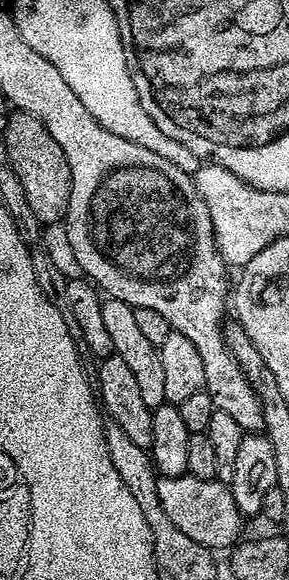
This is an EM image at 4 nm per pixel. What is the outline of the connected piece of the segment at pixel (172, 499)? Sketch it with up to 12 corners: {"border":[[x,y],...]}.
{"border":[[160,477],[165,516],[209,551],[240,541],[226,482]]}

